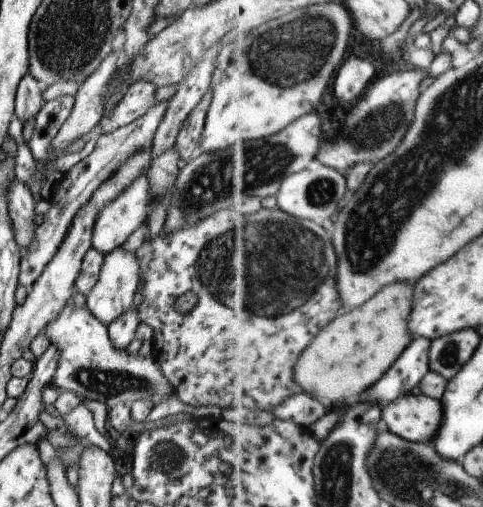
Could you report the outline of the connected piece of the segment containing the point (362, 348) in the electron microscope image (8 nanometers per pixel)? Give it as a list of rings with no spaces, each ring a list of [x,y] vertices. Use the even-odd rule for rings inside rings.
[[[395,283],[385,287],[371,303],[335,319],[311,344],[311,351],[299,359],[295,375],[305,393],[337,408],[354,404],[365,391],[377,386],[415,339],[407,319],[413,311],[413,295],[411,283]]]

